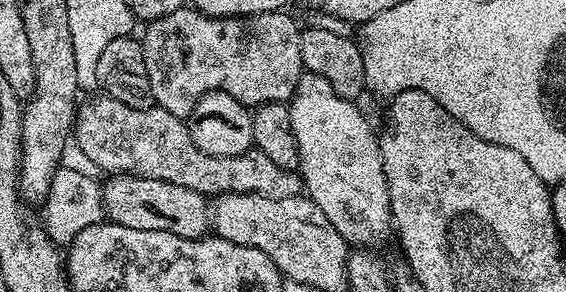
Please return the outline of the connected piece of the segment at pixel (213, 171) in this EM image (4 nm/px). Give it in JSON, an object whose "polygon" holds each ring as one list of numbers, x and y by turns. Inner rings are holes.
{"polygon":[[103,93,97,94,89,103,81,102,79,104,76,121,74,124,74,143,80,146,80,151,93,163,96,167,101,167,102,170,108,171,104,173,111,173,112,175,137,175,138,177,146,177,154,181,168,181,170,185,186,185,186,189,194,189,198,193,202,193,206,197,215,197,218,195,225,195,226,193,258,193,262,197,270,197,271,199,285,199,286,197,294,197,301,194,302,180,296,171,287,171,282,169,282,165,277,165,276,162,270,161,270,157,266,157,266,153,258,150,243,151,240,155,234,157,218,157,217,155,207,155,202,153,202,149,198,149,198,145,194,145,194,141,188,132,188,124,185,120,174,117,174,113,166,113,166,109,157,107,155,105,145,105,142,107,131,107,122,101,112,99]]}

